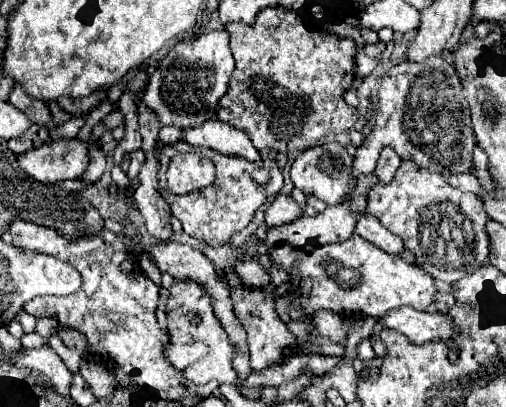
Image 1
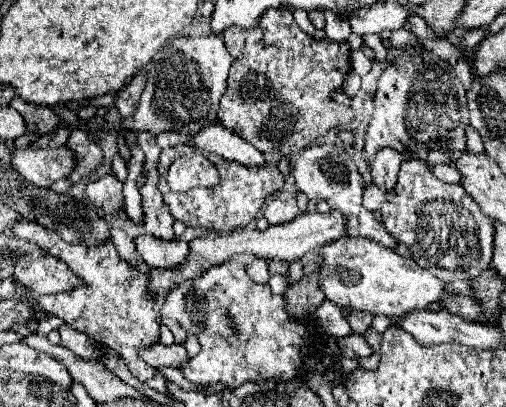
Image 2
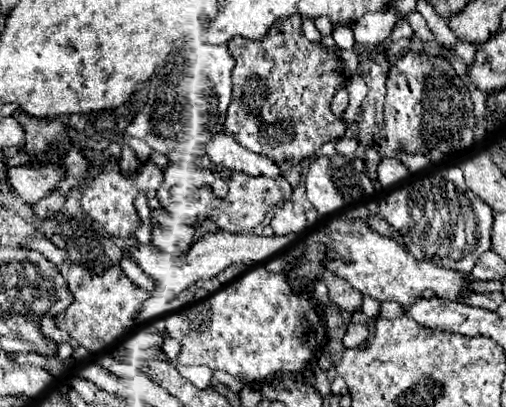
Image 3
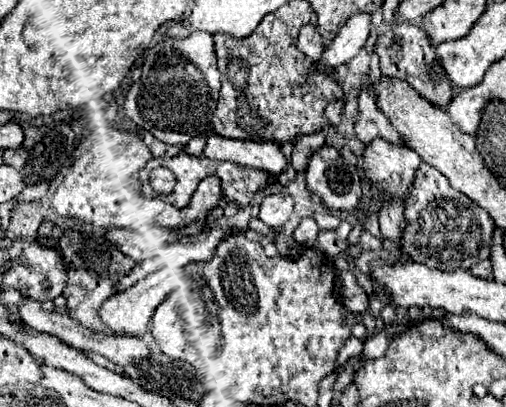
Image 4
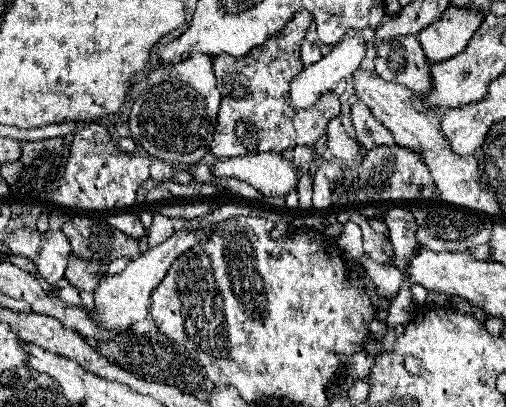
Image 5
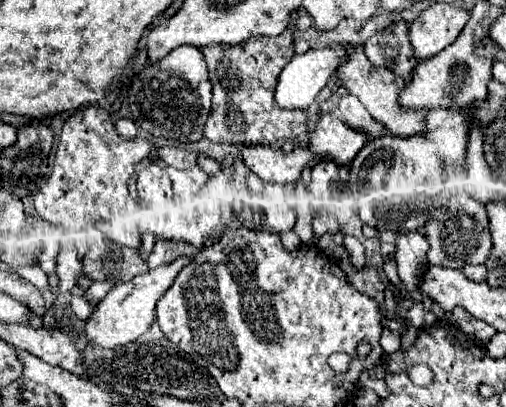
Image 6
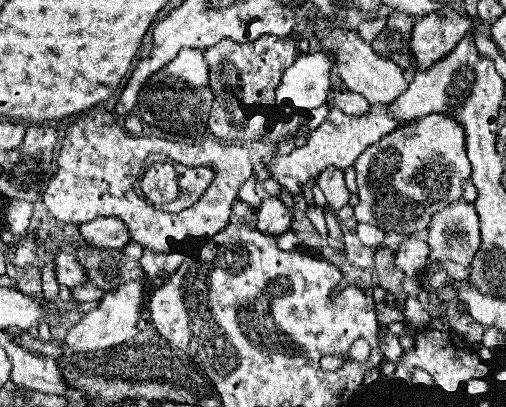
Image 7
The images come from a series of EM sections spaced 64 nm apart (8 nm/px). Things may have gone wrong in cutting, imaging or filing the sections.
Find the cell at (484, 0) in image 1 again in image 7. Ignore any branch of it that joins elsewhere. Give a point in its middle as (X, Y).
(435, 35)

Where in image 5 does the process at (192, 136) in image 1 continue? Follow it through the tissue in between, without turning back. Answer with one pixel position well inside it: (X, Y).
(274, 175)

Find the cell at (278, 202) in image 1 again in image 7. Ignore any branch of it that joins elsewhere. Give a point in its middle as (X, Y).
(274, 220)

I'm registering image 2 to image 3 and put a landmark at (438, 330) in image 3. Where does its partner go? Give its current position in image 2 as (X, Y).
(445, 347)

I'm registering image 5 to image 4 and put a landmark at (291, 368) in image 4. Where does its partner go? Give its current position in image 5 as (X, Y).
(294, 364)

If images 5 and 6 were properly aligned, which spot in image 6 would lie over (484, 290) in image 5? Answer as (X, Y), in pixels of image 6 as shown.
(488, 309)

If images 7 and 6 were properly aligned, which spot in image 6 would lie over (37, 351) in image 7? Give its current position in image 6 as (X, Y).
(43, 350)

